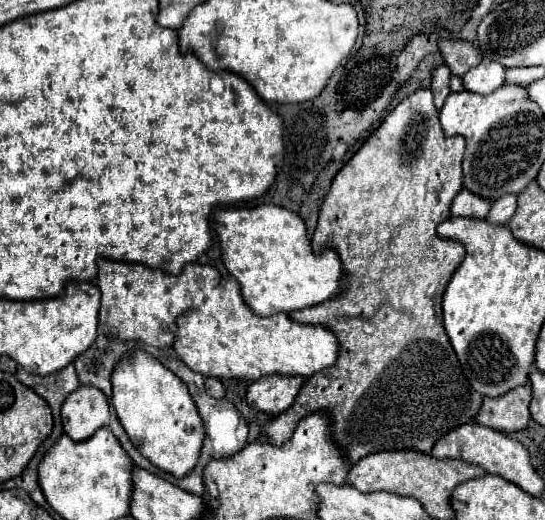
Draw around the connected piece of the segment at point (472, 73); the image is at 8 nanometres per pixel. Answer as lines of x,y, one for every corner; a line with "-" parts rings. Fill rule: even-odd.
483,58
473,70
469,70
463,76
465,90
477,92
477,94
491,94
495,88
503,86
507,68
499,62
493,62
489,58

